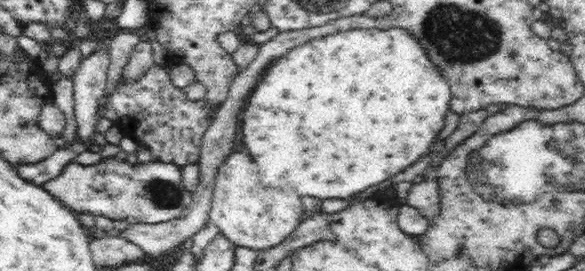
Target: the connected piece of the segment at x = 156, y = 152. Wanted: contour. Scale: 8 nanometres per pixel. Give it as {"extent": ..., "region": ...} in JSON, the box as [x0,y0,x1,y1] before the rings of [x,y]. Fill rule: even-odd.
{"extent":[97,64,219,168],"region":[[[152,64],[143,75],[138,80],[118,80],[116,88],[100,98],[97,110],[117,125],[124,136],[146,145],[155,160],[174,163],[180,168],[197,165],[203,134],[219,107],[204,99],[192,100],[184,90],[176,88],[166,66]]]}

